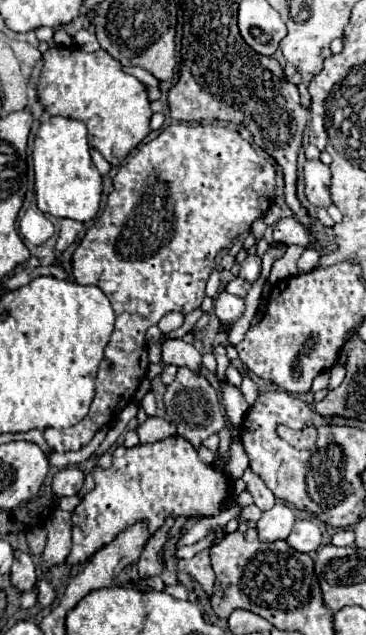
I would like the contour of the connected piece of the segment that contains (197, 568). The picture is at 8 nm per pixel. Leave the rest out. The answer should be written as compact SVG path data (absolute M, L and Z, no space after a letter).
M209 549L197 553L193 559L177 559L177 567L179 571L187 573L193 581L197 581L203 591L207 593L207 597L213 597L215 593L215 573L211 567L211 557L209 557Z

